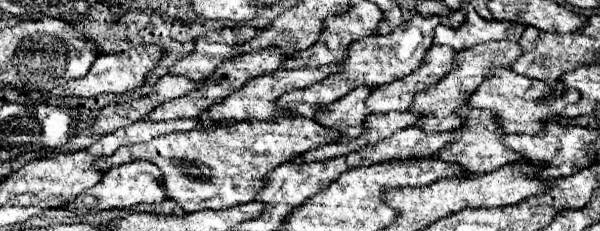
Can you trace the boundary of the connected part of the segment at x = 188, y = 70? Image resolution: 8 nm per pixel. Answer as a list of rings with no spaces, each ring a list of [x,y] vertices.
[[[250,26],[218,28],[206,36],[200,36],[194,42],[194,50],[190,54],[182,56],[170,68],[170,74],[188,76],[190,80],[196,80],[196,82],[202,78],[208,78],[222,60],[238,54],[234,48],[238,44],[246,42],[248,36],[252,36]]]

